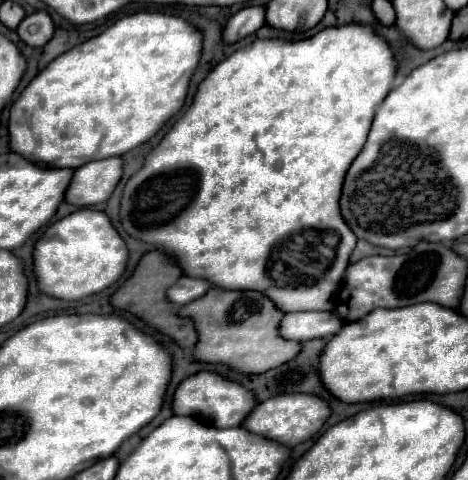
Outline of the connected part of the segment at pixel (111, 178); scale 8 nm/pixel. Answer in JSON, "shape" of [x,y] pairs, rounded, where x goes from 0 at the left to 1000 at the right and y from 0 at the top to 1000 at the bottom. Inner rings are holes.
{"shape":[[[235,327],[218,335],[184,340],[154,365],[150,390],[141,394],[137,419],[167,431],[192,431],[222,423],[244,398],[261,365],[261,331]]]}

